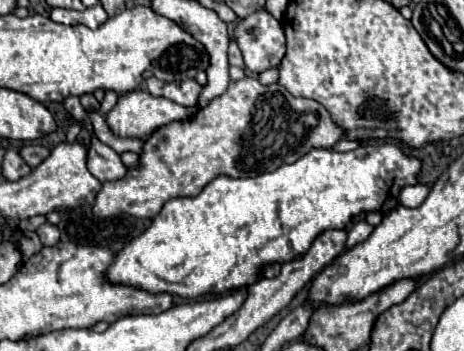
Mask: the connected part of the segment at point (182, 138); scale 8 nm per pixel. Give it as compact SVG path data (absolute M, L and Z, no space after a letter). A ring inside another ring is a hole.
M244 77L240 81L232 81L226 93L204 107L196 119L174 121L154 131L152 137L144 143L144 153L140 155L142 167L130 169L128 175L120 181L104 183L94 203L94 215L110 217L128 213L140 219L152 219L168 199L198 195L218 175L254 177L266 171L274 171L284 163L298 161L312 147L334 147L340 139L344 139L344 135L346 131L338 127L338 123L332 123L330 113L326 107L322 107L322 103L314 99L294 97L280 83L262 85L256 77Z

